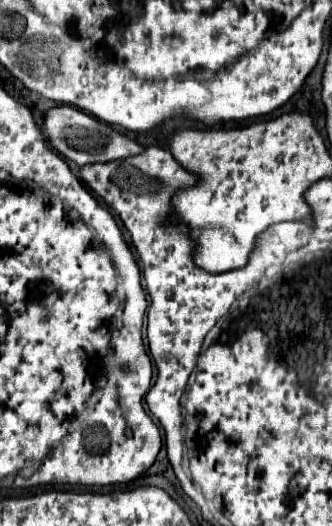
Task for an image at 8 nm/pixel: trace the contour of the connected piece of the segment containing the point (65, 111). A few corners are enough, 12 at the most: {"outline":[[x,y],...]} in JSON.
{"outline":[[69,105],[45,115],[45,135],[79,167],[143,153]]}

